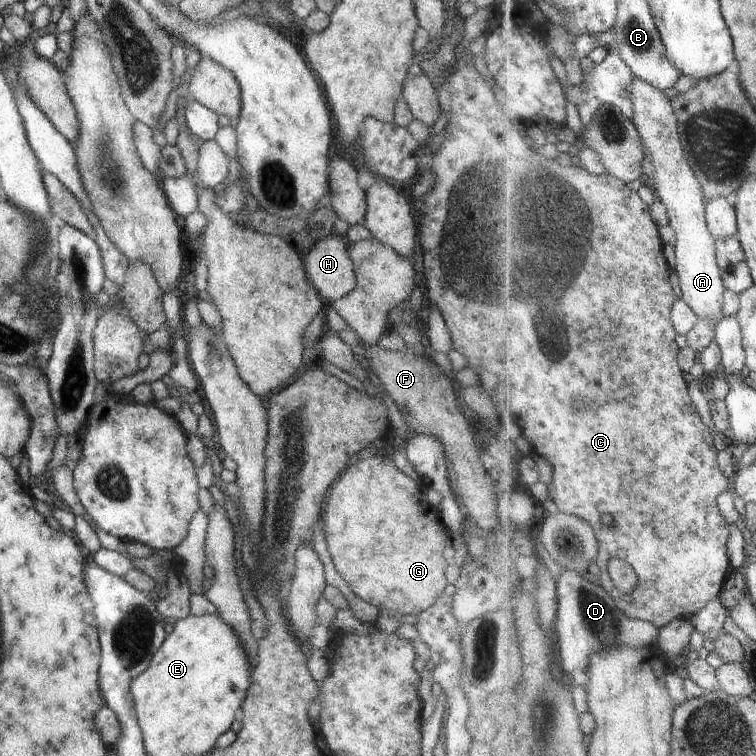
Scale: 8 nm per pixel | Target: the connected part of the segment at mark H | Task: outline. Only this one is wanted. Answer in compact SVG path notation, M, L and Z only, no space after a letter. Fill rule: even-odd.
M332 234L315 242L304 266L310 283L325 303L332 304L356 288L355 268L343 236Z

